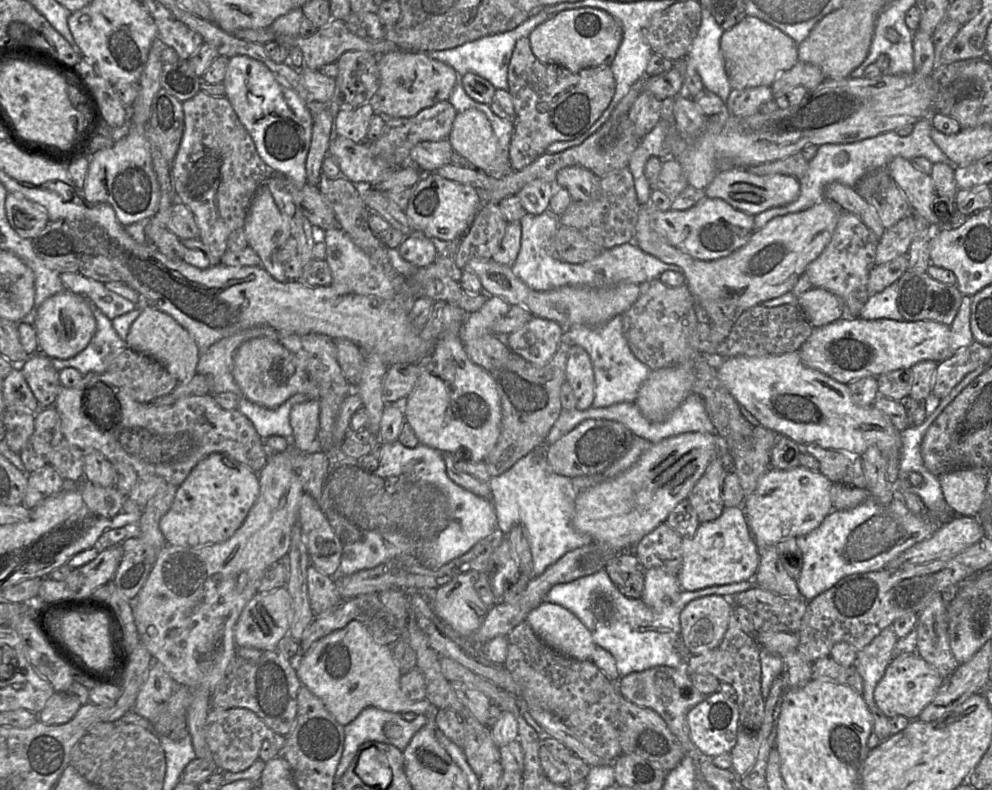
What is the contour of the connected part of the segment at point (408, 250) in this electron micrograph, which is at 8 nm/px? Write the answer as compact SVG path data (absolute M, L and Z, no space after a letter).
M416 231L404 238L398 247L399 253L417 267L426 267L435 262L438 247L435 241L422 232Z

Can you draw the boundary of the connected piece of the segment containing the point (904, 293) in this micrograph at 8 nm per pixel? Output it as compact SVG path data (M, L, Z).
M907 270L897 281L897 306L904 320L934 320L950 326L961 306L963 294L956 285L946 284L933 279L927 271Z

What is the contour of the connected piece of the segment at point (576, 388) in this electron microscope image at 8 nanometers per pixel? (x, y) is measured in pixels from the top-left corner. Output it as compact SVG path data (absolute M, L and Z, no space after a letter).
M573 344L569 350L566 381L571 385L578 410L592 407L595 397L595 375L587 351Z

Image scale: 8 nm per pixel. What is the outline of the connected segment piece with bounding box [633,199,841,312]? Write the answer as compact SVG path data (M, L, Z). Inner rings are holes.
M824 199L809 209L775 217L755 231L749 241L732 254L712 261L693 258L682 252L652 226L649 214L640 207L633 241L644 252L661 261L679 266L686 285L700 303L703 300L731 300L744 312L762 302L791 291L807 266L815 260L830 242L837 226L841 209Z

